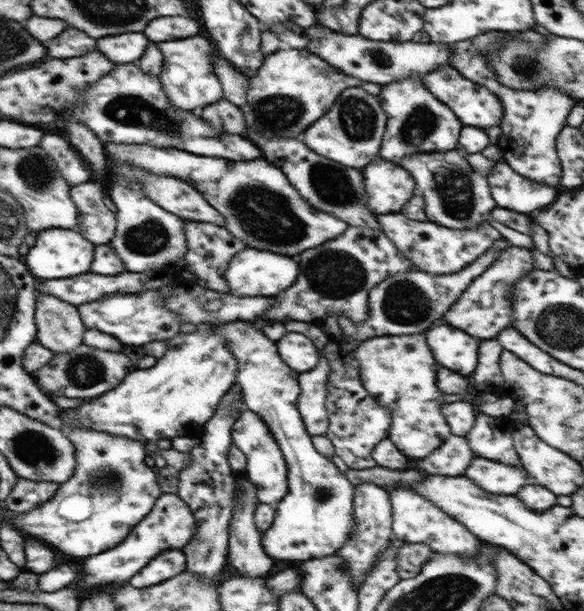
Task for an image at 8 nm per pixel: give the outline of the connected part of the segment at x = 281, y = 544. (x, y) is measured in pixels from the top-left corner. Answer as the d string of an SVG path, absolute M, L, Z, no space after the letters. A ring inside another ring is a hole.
M228 321L222 324L208 324L210 330L218 332L226 340L226 348L234 354L238 362L236 383L241 387L244 408L248 408L264 419L270 432L274 435L283 453L287 465L288 495L276 504L274 524L262 534L262 547L270 558L278 560L312 560L336 554L342 545L348 541L350 531L355 526L354 494L355 488L347 480L330 459L321 456L313 446L312 437L308 434L302 415L297 407L300 396L299 373L292 370L278 354L276 342L270 340L263 331L254 329L248 321Z

